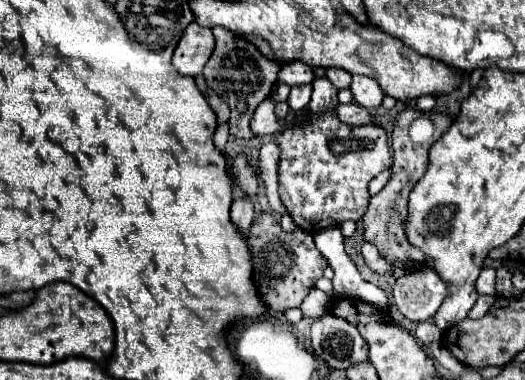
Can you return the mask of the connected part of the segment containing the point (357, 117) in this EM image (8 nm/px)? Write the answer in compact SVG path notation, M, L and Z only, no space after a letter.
M338 104L336 114L340 116L342 122L350 126L366 126L366 124L376 124L372 114L366 108L360 108L360 104Z

